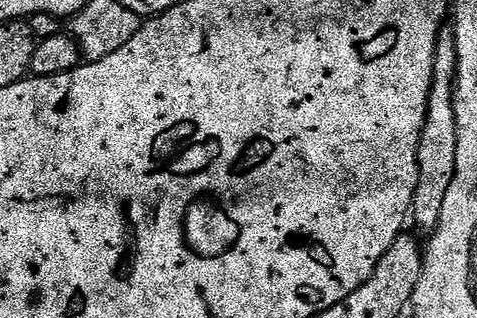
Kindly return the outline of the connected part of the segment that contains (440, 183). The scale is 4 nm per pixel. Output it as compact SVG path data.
M442 29L435 48L433 87L427 100L425 127L419 136L419 184L413 197L411 222L425 232L432 232L443 213L443 199L455 180L455 148L459 148L459 124L455 120L453 85L457 83L457 36L452 29Z

